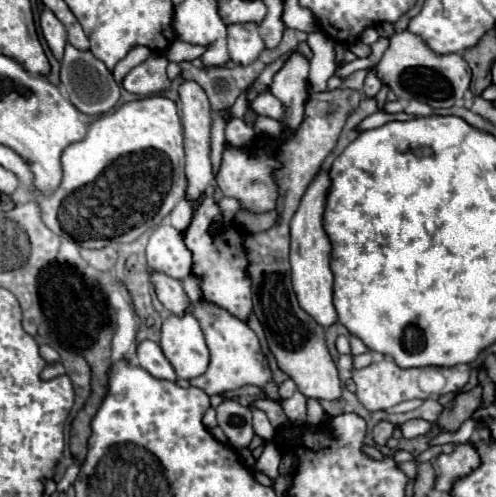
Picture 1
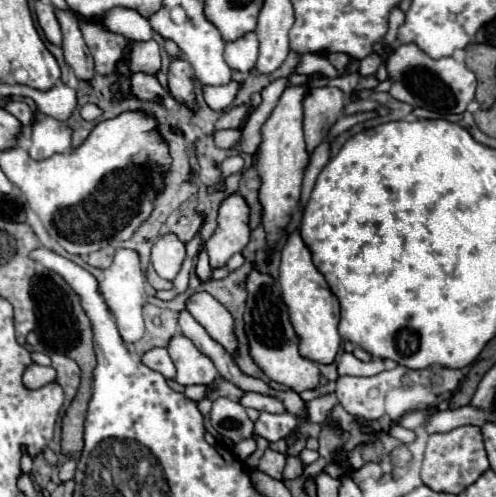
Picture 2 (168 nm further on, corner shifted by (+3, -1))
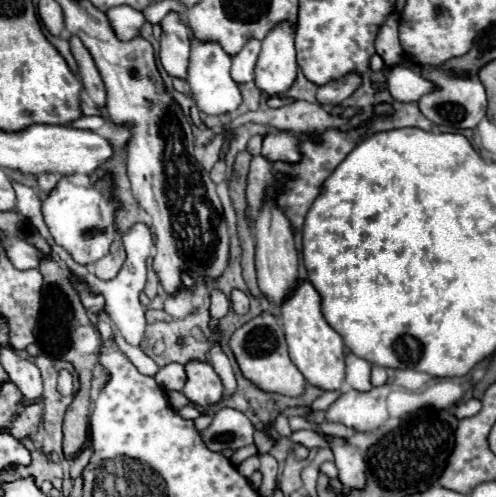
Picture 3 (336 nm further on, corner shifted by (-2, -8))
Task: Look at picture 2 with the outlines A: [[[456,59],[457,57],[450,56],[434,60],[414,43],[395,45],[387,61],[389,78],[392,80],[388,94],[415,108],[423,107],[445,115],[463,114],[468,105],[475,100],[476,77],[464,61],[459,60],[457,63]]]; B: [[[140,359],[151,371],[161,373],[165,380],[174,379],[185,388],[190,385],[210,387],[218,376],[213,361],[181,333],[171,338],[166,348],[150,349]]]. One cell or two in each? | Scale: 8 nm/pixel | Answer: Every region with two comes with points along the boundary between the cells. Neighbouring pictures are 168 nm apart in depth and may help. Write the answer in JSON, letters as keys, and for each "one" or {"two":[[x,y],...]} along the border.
{"A":"one","B":{"two":[[166,347],[175,367],[174,378]]}}

